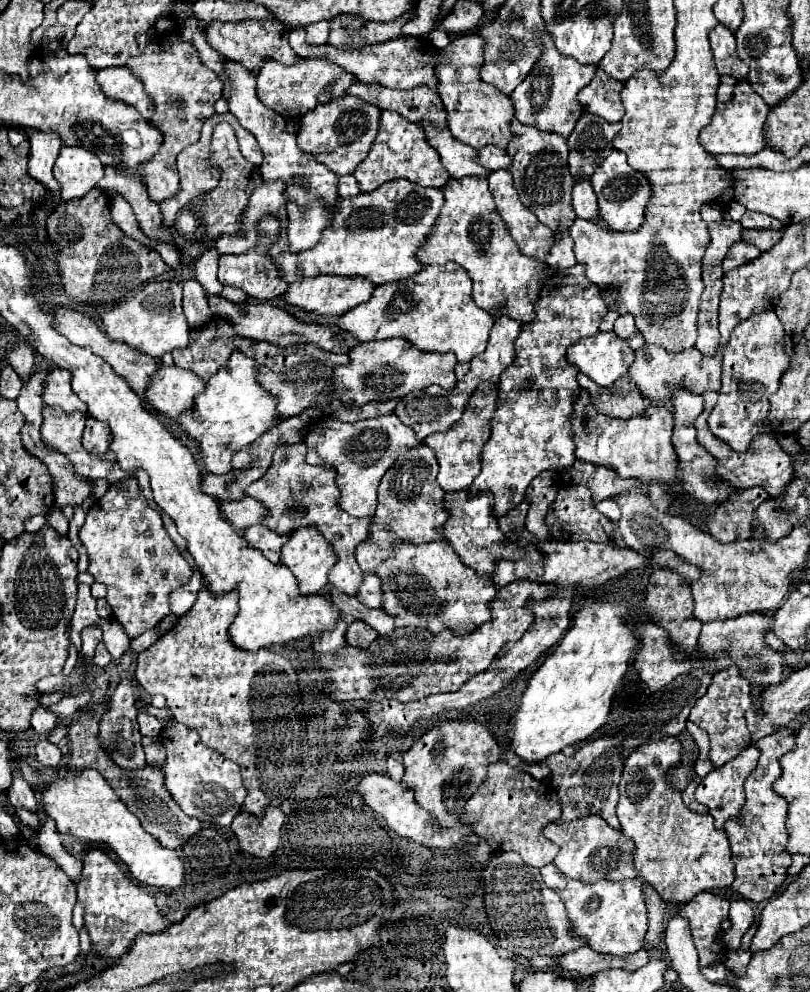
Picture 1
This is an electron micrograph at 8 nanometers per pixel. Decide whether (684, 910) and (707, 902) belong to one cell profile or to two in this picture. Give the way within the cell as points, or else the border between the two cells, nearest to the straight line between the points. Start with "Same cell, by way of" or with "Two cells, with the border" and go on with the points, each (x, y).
Same cell, by way of (690, 912)

